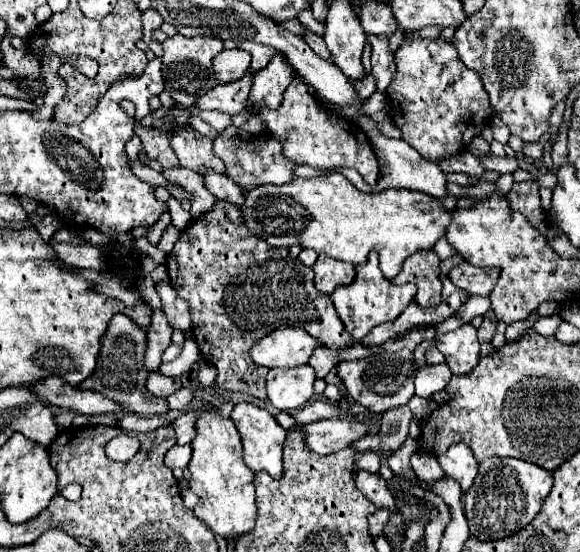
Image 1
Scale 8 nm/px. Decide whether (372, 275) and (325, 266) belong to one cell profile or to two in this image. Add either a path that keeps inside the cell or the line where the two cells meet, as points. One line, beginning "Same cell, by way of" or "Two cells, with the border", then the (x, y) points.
Two cells, with the border (330, 296), (334, 293), (334, 290), (336, 290), (336, 288), (339, 288), (340, 286), (352, 285), (352, 282), (355, 282), (355, 267)

